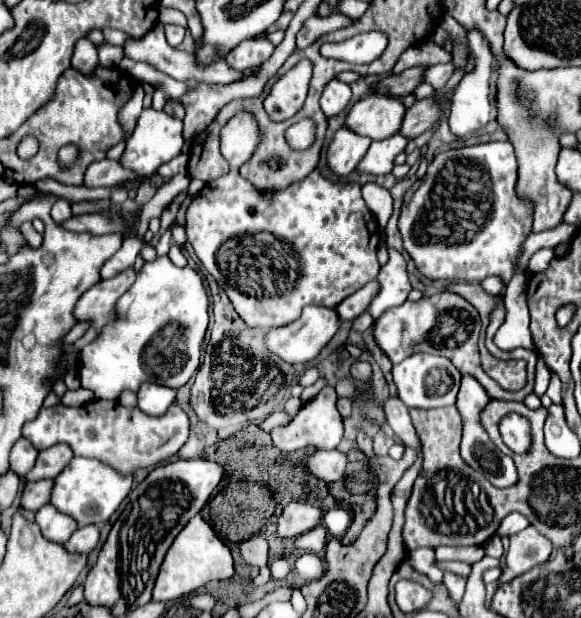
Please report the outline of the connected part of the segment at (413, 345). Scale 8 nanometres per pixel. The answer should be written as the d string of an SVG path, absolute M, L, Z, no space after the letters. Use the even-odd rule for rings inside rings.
M444 290L440 294L434 294L430 298L420 298L418 302L404 302L402 306L394 308L392 316L390 312L384 314L380 320L376 320L374 324L374 336L380 344L380 348L390 356L390 360L394 364L402 362L404 358L408 358L414 352L430 352L430 354L442 354L446 356L462 374L470 374L474 376L484 388L486 392L496 398L496 400L524 400L524 396L528 396L534 388L534 366L536 366L536 354L532 350L524 350L524 348L516 348L510 352L504 352L500 348L494 346L494 334L500 328L504 316L492 312L490 314L490 326L488 326L488 338L486 338L486 346L488 350L496 356L496 358L522 358L528 364L528 382L526 388L520 388L518 392L506 392L504 388L498 388L498 384L494 384L494 380L490 380L490 376L482 370L480 366L480 354L478 354L478 334L480 334L480 316L478 310L464 300L462 296Z

